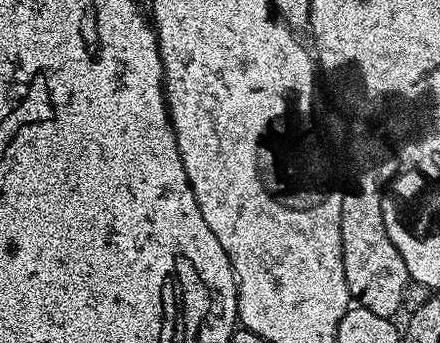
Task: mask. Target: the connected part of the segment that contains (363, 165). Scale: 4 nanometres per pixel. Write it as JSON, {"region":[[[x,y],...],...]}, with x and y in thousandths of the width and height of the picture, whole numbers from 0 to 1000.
{"region":[[[859,399],[809,402],[795,423],[795,458],[805,466],[805,519],[798,528],[793,519],[784,542],[773,615],[782,802],[798,869],[811,886],[836,895],[852,918],[895,930],[916,910],[911,875],[920,831],[934,816],[918,755],[909,755],[909,732],[882,697],[868,592],[882,542],[907,501],[909,472],[898,437],[884,434]]]}

